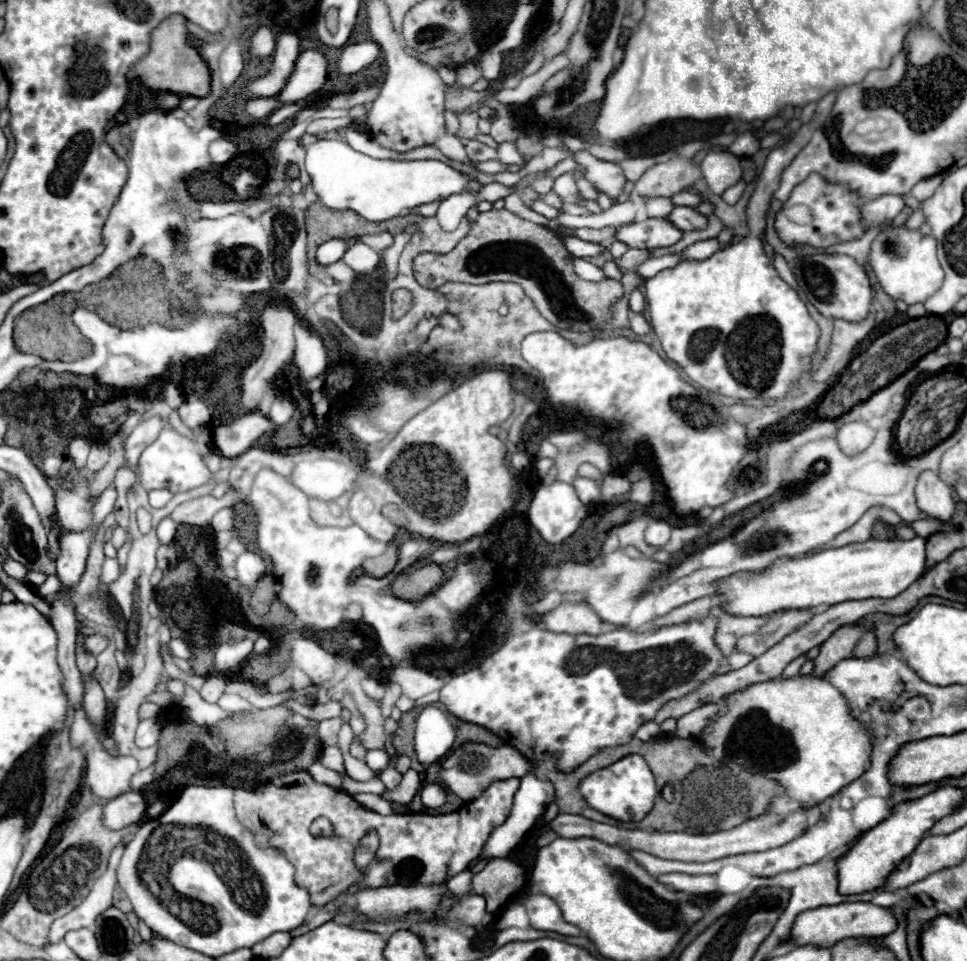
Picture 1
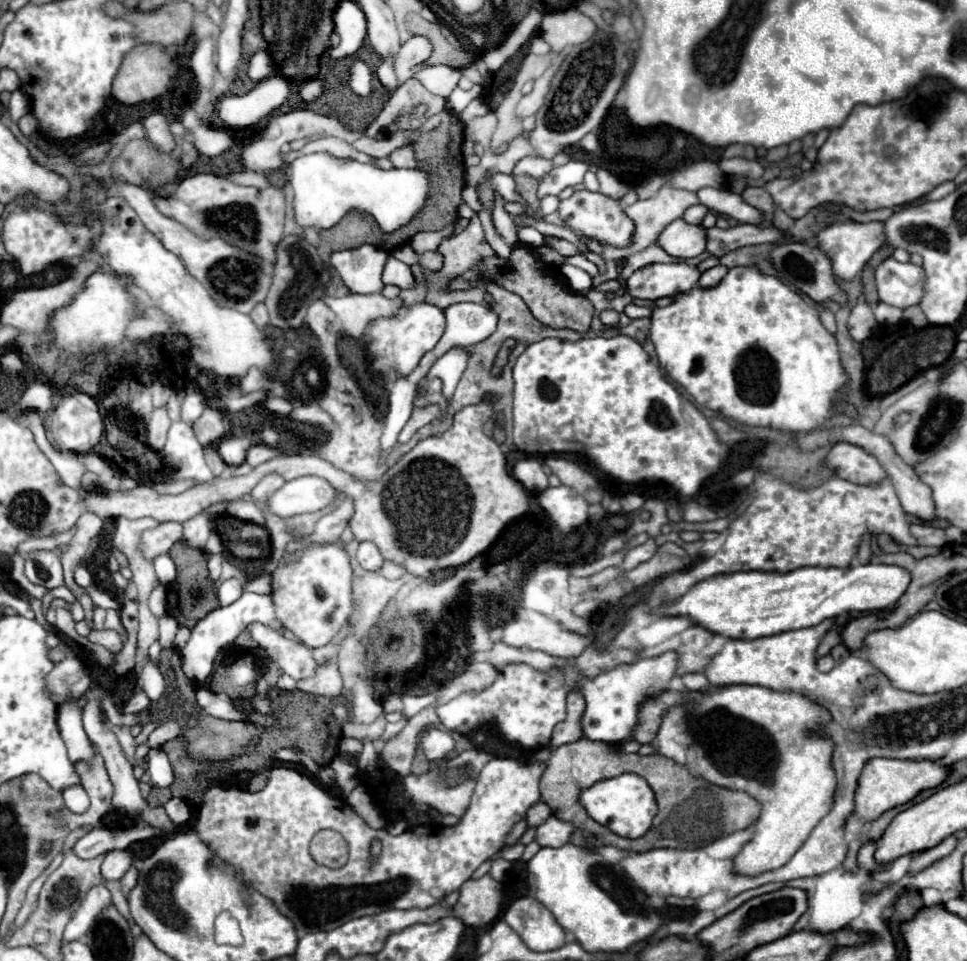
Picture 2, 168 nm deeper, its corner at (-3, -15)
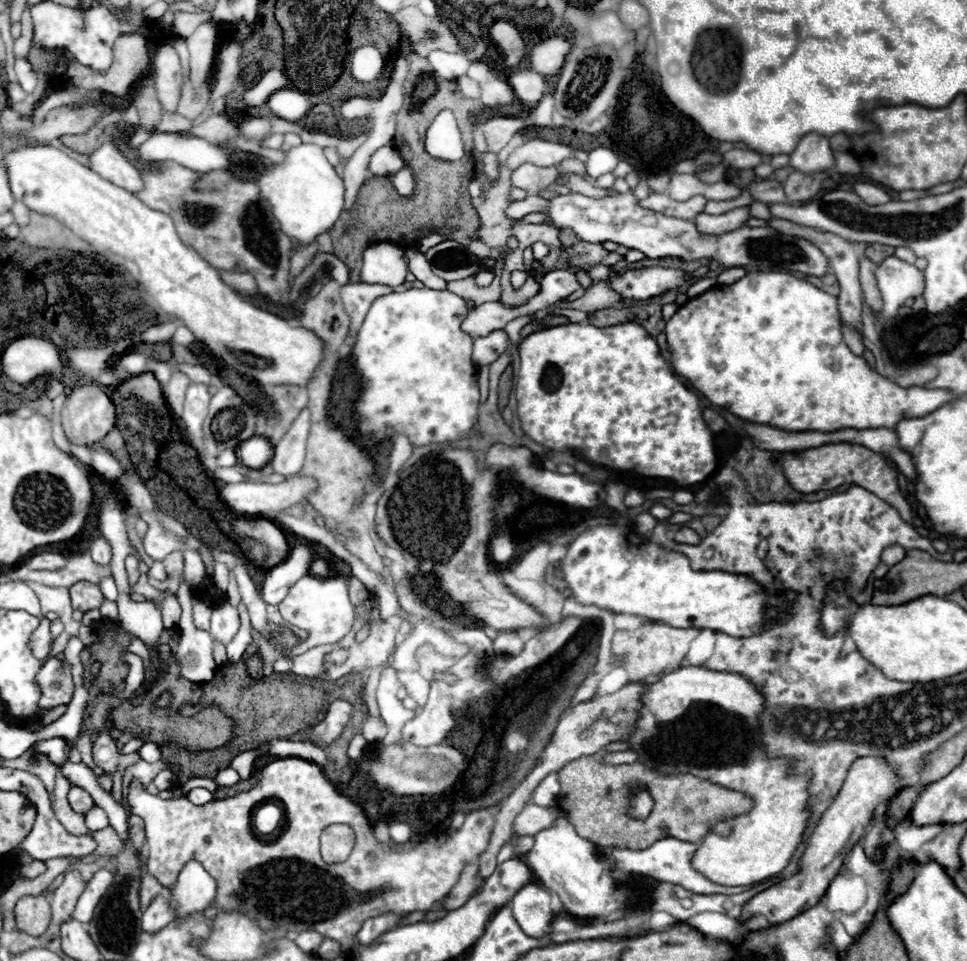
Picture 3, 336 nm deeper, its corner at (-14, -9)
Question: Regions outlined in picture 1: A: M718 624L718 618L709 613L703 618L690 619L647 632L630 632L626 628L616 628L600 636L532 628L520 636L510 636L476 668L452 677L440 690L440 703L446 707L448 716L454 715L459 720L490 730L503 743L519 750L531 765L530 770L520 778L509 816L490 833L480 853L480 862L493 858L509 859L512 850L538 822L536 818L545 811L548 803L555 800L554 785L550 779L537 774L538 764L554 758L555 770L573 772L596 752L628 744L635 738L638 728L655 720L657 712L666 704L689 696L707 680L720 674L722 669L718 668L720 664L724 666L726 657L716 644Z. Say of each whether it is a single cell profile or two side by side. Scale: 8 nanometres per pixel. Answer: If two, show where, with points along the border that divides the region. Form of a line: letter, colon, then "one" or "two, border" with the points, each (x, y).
A: one

